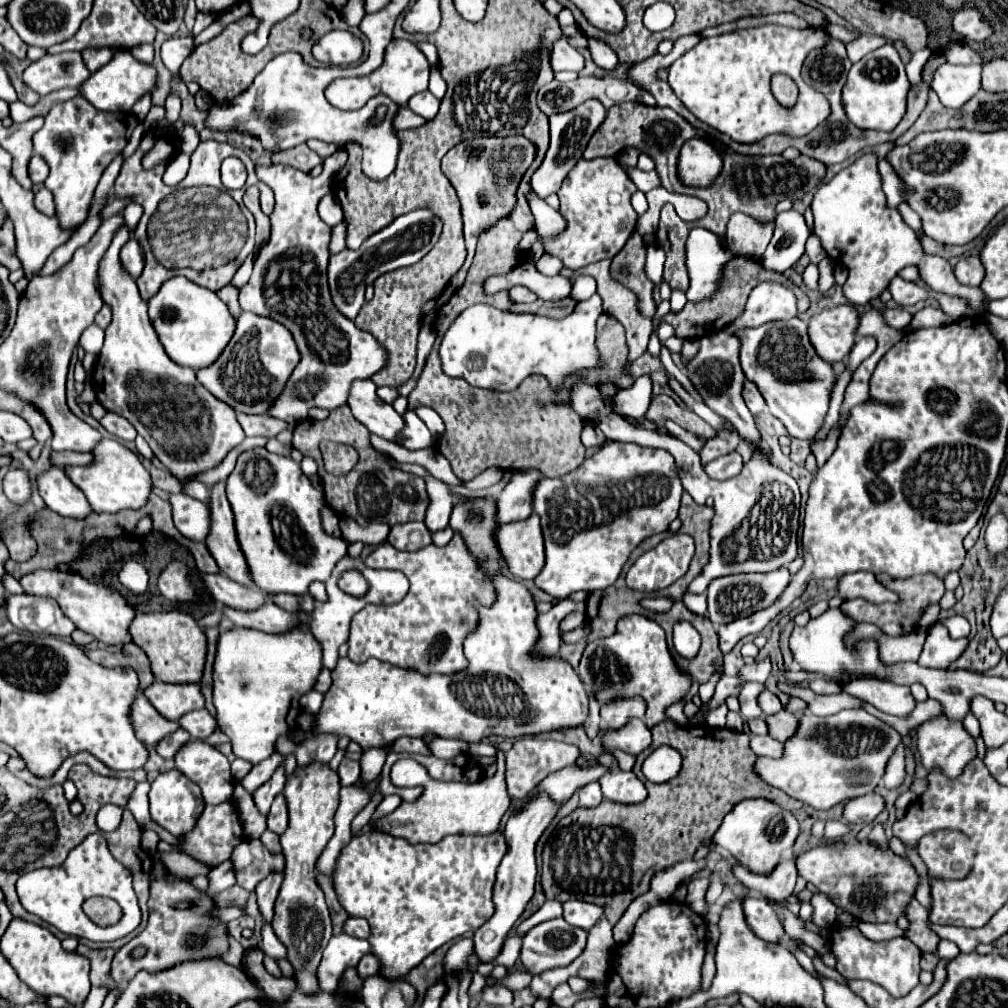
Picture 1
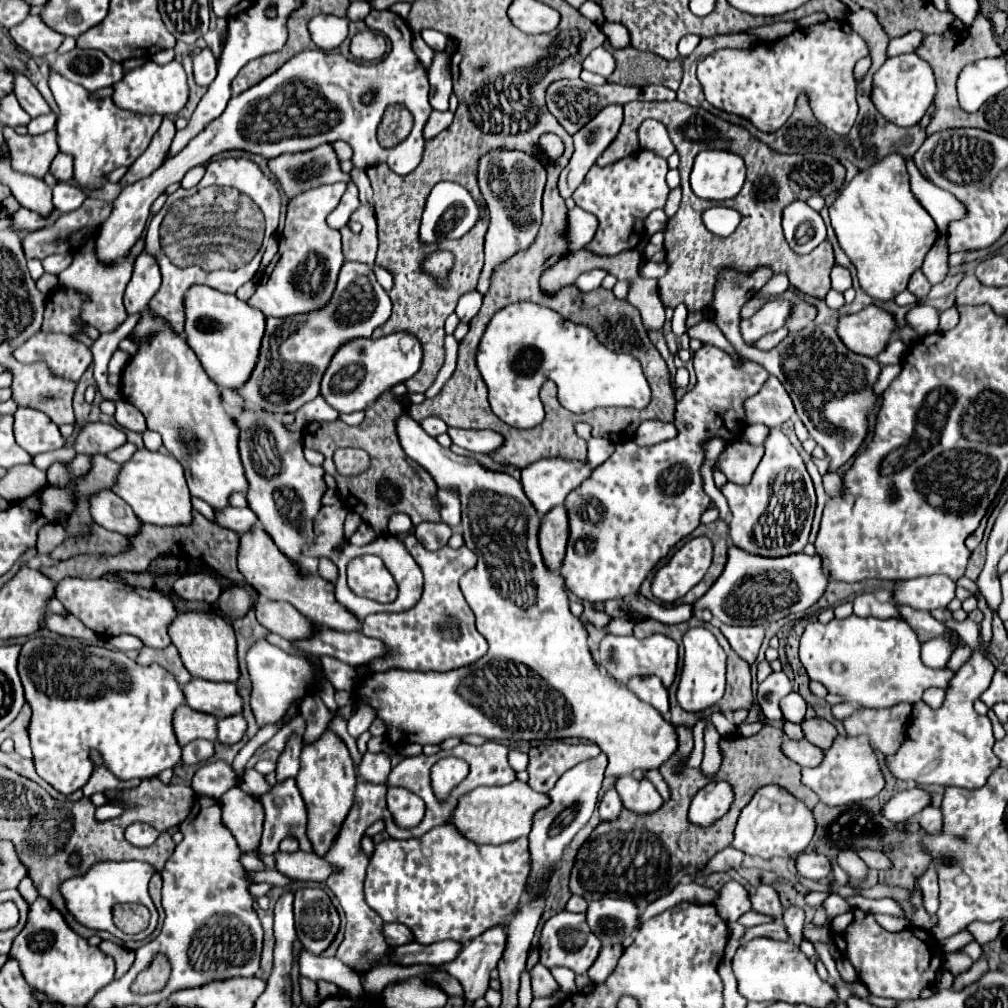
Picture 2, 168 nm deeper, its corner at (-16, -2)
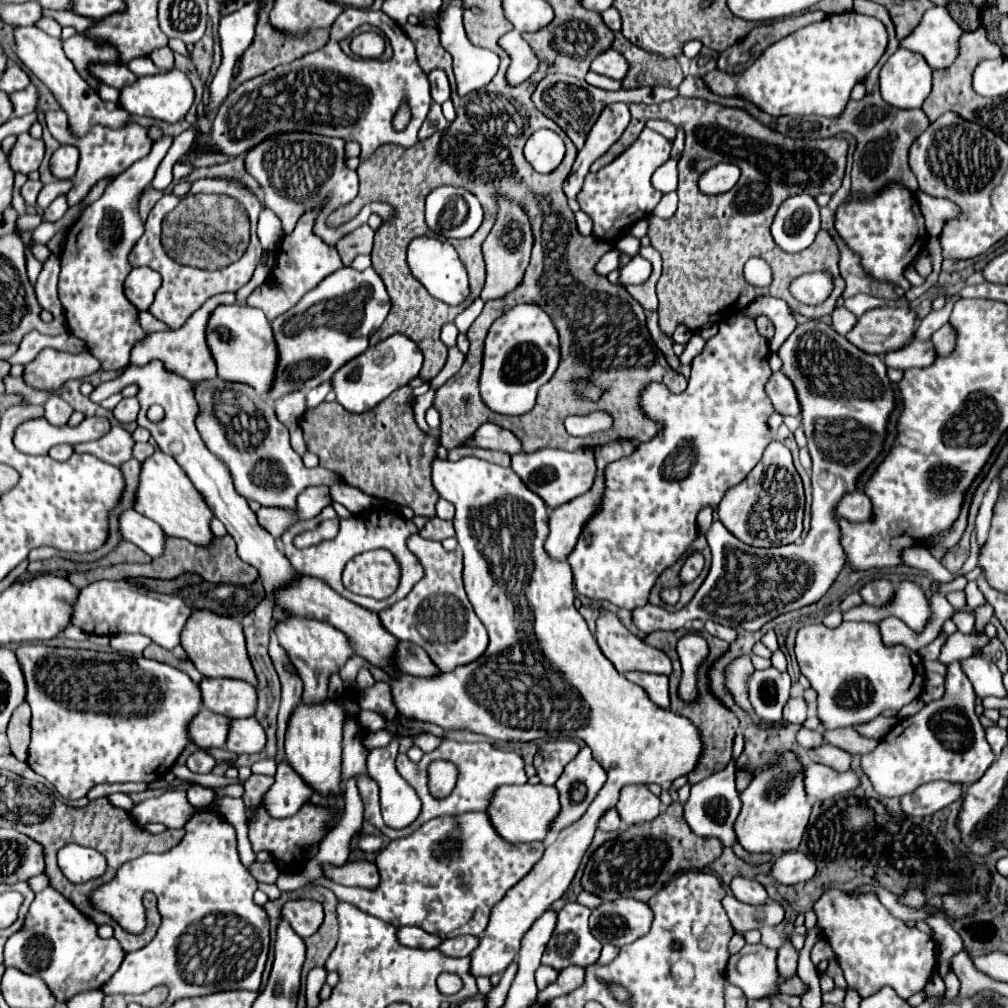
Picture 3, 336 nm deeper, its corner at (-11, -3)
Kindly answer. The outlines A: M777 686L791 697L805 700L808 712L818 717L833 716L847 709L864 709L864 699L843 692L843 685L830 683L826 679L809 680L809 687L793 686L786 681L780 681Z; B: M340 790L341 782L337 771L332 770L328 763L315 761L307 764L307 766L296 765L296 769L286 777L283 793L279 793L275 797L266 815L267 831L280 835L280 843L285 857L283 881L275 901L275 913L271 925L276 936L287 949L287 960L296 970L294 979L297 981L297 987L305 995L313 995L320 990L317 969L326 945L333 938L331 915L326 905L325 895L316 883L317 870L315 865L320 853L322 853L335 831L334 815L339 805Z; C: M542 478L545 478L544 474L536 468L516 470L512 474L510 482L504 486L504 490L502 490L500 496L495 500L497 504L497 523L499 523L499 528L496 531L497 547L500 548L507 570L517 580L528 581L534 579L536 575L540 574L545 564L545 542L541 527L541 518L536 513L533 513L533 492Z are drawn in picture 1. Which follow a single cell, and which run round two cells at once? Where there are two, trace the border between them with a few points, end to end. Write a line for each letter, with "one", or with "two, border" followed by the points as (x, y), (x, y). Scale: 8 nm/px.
A: two, border (809, 686), (813, 691), (820, 694), (833, 694), (841, 691)
B: two, border (283, 793), (282, 795), (287, 807), (288, 825), (280, 835)
C: two, border (532, 512), (524, 519), (499, 525)

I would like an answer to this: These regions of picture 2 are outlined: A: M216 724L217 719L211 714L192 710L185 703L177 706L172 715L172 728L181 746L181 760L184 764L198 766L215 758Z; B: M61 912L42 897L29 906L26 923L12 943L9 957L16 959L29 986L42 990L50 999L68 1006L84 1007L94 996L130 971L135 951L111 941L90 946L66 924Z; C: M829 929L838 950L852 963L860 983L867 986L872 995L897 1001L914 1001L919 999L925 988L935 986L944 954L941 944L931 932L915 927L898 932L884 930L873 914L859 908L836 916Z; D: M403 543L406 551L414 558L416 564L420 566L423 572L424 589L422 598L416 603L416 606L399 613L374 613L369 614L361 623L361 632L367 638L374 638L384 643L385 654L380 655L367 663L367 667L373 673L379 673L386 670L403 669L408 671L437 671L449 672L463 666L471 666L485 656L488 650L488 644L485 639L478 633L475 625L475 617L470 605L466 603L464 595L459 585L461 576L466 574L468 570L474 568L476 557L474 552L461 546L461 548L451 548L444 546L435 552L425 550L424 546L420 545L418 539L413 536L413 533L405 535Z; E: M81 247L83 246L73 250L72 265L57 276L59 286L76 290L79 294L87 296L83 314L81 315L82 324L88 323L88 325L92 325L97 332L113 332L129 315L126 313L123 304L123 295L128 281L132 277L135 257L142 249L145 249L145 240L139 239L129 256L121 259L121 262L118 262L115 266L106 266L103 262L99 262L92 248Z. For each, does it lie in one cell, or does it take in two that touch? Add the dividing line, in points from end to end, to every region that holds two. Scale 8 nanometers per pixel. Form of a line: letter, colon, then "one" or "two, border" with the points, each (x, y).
A: two, border (213, 742), (210, 739), (199, 738), (189, 741), (181, 747)
B: two, border (96, 947), (109, 955), (113, 960), (113, 976), (115, 978)
C: one
D: one
E: one

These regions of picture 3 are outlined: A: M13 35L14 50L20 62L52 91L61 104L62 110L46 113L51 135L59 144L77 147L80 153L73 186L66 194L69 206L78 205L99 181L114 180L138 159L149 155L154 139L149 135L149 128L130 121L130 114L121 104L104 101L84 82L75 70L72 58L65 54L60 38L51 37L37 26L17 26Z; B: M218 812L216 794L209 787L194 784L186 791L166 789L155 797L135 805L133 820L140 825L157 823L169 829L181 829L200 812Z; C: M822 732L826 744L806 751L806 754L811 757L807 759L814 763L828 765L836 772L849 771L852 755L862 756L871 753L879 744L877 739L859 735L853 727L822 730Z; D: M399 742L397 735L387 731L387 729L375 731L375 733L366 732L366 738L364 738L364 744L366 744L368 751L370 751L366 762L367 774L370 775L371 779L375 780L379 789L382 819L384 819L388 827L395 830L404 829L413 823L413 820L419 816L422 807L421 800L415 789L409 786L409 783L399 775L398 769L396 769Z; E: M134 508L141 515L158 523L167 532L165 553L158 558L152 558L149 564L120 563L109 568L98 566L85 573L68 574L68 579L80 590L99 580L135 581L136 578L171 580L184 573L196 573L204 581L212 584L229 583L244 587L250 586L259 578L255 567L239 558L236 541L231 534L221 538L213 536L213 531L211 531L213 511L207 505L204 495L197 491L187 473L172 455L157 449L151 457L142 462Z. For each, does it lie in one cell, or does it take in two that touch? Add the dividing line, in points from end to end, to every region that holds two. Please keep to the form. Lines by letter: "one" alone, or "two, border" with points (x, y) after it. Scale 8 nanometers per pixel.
A: two, border (62, 109), (70, 129), (78, 135), (84, 134), (95, 123), (117, 127), (130, 121)
B: two, border (186, 791), (186, 798), (197, 807), (206, 805), (215, 798)
C: two, border (826, 743), (834, 744), (851, 755)
D: two, border (396, 737), (385, 746), (375, 747), (370, 751)
E: two, border (168, 536), (177, 536), (203, 547), (208, 546), (214, 537)

